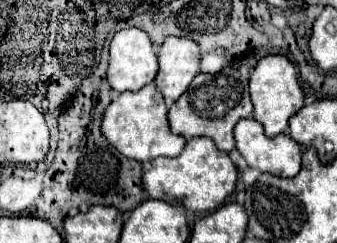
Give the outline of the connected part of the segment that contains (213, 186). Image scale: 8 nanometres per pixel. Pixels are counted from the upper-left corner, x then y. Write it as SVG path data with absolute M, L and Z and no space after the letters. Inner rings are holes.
M190 138L178 156L152 160L152 168L142 176L142 186L148 198L158 198L168 204L180 204L186 210L194 212L210 212L216 210L234 192L236 178L236 166L226 152L216 150L210 138Z

